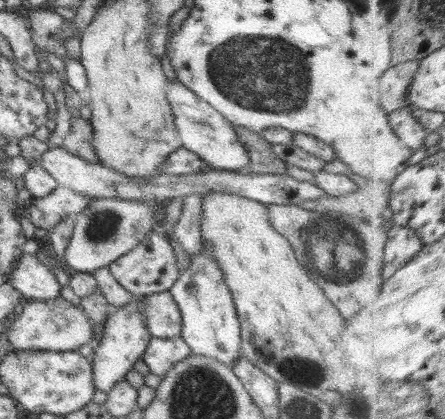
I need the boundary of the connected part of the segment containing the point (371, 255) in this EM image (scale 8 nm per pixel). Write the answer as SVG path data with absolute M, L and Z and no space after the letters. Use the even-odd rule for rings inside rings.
M297 205L266 206L270 224L292 245L298 261L307 265L309 275L319 283L327 299L335 303L345 319L351 319L375 296L381 301L384 267L387 267L387 244L392 236L388 223L368 222L346 214L322 214ZM329 271L333 271L333 275Z

